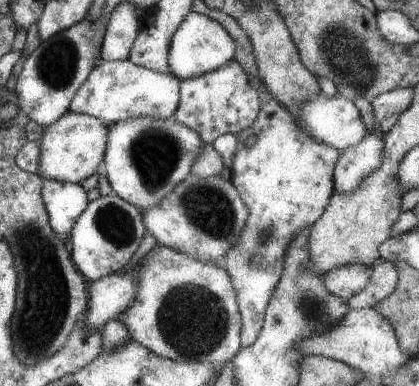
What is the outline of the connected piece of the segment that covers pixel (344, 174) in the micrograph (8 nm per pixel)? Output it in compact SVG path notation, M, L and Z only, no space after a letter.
M366 133L356 146L340 151L333 168L333 190L336 192L356 190L360 180L382 164L384 154L382 144L384 144L382 133L380 136Z

